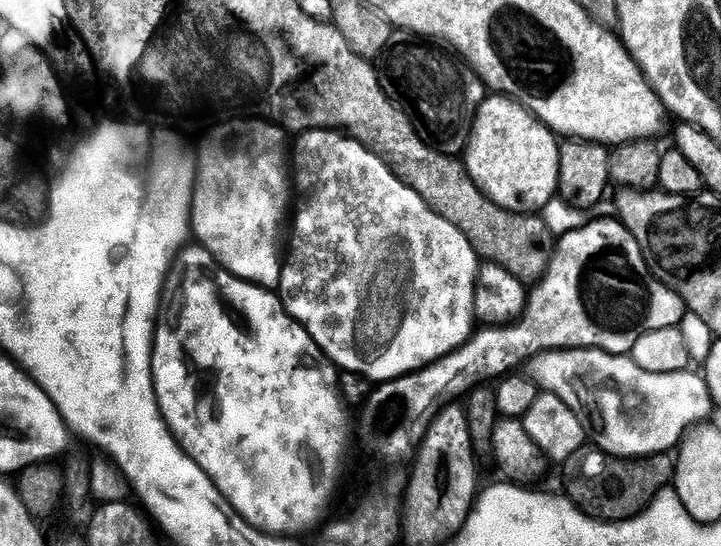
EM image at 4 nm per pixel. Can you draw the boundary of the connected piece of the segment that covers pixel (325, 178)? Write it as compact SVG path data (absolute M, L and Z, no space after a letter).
M325 130L325 131L312 131L305 132L299 137L300 145L295 145L294 151L290 156L290 172L294 177L294 216L296 212L296 221L292 224L292 249L287 249L286 255L282 260L282 267L280 270L280 286L278 295L280 301L284 303L284 309L288 311L290 316L293 316L299 324L310 334L310 338L314 338L314 342L321 350L324 351L325 356L332 361L337 369L345 372L357 372L362 374L368 380L373 382L383 382L386 380L397 380L400 376L409 376L412 372L418 372L421 368L425 368L428 364L435 364L437 360L442 359L444 356L449 356L450 353L455 352L456 349L461 348L467 340L471 340L474 335L474 327L477 323L476 311L474 310L474 294L476 293L476 273L478 271L478 257L475 250L470 246L468 239L462 234L462 230L458 230L458 226L454 226L450 222L446 222L446 218L442 218L439 214L427 204L422 197L417 194L414 189L408 188L402 183L397 176L395 176L388 164L382 162L382 158L378 158L368 149L367 146L360 143L358 140L352 139L351 136L345 134L340 130Z

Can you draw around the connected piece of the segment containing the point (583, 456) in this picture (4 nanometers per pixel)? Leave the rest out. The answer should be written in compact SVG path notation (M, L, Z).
M585 446L572 455L569 460L563 461L564 488L569 500L581 512L591 516L594 520L620 521L628 520L631 516L640 516L644 513L652 500L663 488L673 483L676 474L676 461L668 452L658 452L651 456L635 456L628 459L624 456L612 456L600 451L595 446Z

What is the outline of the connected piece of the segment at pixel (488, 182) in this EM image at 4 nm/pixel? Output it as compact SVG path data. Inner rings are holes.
M492 94L480 103L476 120L472 124L472 136L466 149L466 176L471 183L480 187L485 196L490 197L507 212L536 214L551 202L560 187L560 145L555 132L536 117L532 111L519 104L511 96Z

